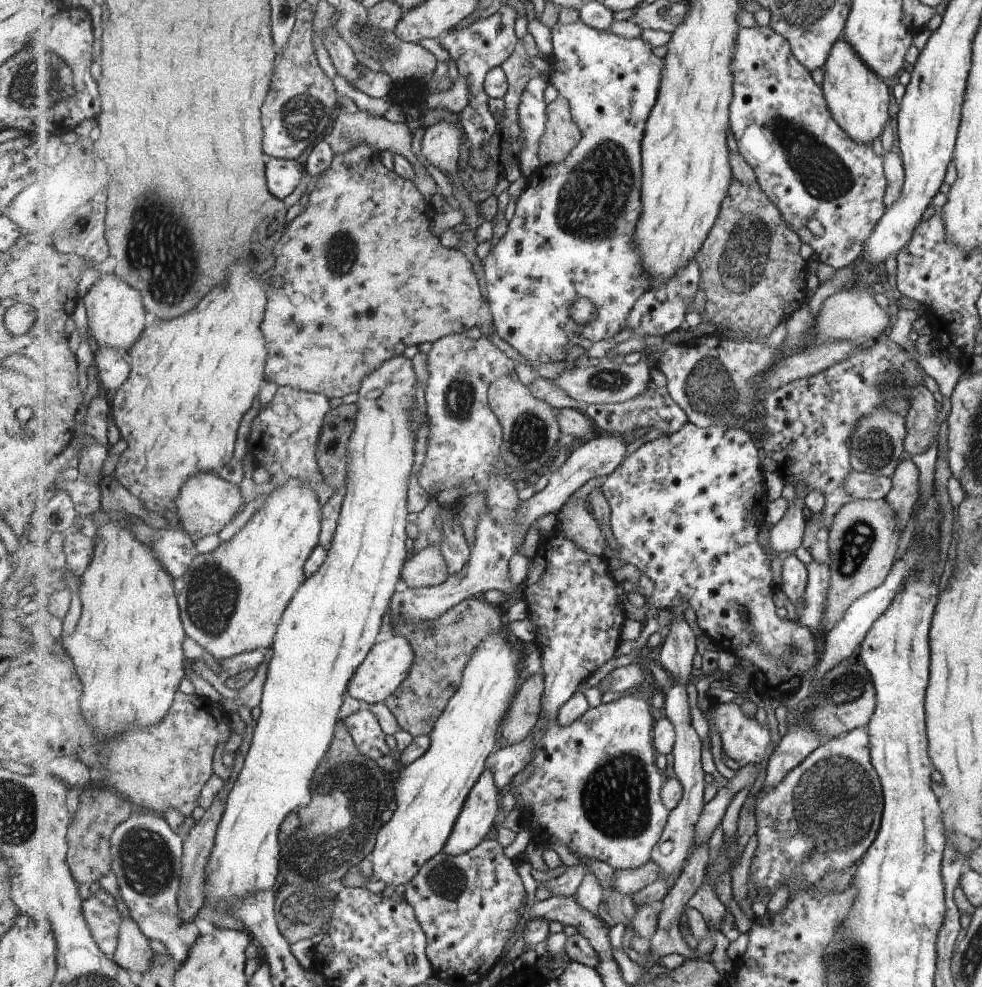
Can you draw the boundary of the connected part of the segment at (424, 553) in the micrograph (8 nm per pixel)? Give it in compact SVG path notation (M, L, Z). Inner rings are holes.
M432 540L425 549L413 554L405 563L403 574L401 574L401 587L421 588L435 586L443 584L447 577L447 560L443 556L443 550L439 545L433 545Z

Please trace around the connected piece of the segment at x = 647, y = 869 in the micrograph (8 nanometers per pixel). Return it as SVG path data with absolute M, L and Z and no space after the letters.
M651 860L645 866L636 869L615 869L613 890L633 896L659 879L659 866Z

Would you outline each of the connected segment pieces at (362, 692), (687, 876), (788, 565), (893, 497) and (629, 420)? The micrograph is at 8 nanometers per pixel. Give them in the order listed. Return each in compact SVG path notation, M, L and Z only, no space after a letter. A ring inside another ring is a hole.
M392 634L378 641L368 658L361 664L349 684L348 690L351 695L368 704L384 703L395 695L399 687L408 679L412 670L416 652L408 637Z
M707 840L705 844L694 846L694 850L688 857L688 861L684 866L683 872L680 874L679 880L671 886L668 895L661 900L663 902L663 908L660 913L660 923L656 935L652 938L651 953L643 956L631 948L625 950L631 960L635 961L644 970L657 964L660 958L669 954L680 954L685 960L695 959L698 956L697 952L689 948L687 942L683 940L683 934L681 934L681 928L679 928L679 926L681 926L681 918L683 918L683 913L685 913L685 908L687 908L689 900L695 896L695 892L701 888L701 884L703 884L703 880L705 880L707 866L709 866L709 860L711 860L711 858L709 858L708 842L709 840Z
M797 554L790 555L782 562L781 590L795 606L805 602L805 593L808 587L809 569L803 564Z
M907 456L890 476L891 489L884 499L889 503L889 508L893 509L895 524L899 532L909 520L913 503L918 500L917 475L917 467L911 461L910 456Z
M652 383L641 396L630 401L617 404L590 404L587 406L587 414L603 432L619 436L641 428L660 429L661 437L671 436L688 423L685 410L671 396L667 385L658 388Z

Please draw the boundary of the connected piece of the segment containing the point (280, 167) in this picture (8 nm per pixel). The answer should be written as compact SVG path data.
M268 156L266 179L269 190L283 200L295 192L305 174L304 164L293 159L280 159Z

